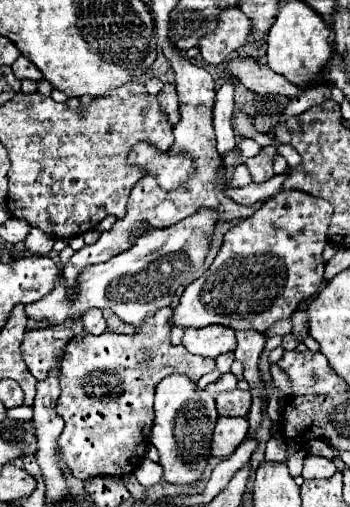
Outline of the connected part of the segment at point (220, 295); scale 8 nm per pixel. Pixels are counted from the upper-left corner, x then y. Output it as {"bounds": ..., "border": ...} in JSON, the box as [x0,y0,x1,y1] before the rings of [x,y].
{"bounds":[172,191,332,333],"border":[[[280,191],[270,197],[254,215],[234,223],[226,235],[224,243],[210,265],[210,269],[190,283],[182,297],[180,305],[174,309],[172,325],[182,327],[208,327],[208,325],[226,325],[232,329],[254,329],[264,333],[276,321],[286,319],[306,297],[316,295],[318,285],[324,275],[322,251],[328,243],[326,231],[332,219],[332,207],[324,199],[316,199],[304,191]]]}

